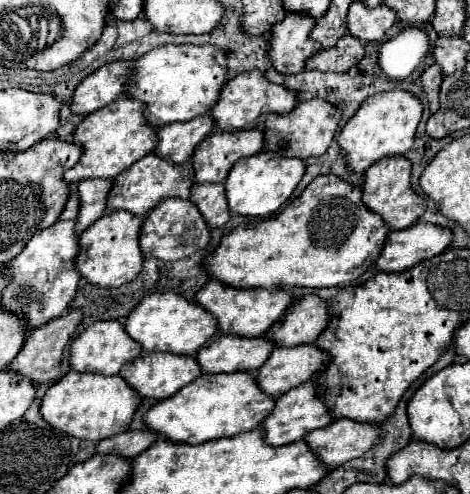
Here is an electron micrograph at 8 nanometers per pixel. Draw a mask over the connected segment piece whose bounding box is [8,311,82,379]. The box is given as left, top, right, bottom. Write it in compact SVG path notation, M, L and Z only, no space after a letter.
M68 311L68 313L64 313L62 317L50 321L48 325L34 329L34 331L26 337L26 341L24 341L20 353L18 353L18 355L14 357L14 361L8 365L8 371L20 373L20 375L24 375L24 377L34 377L34 379L36 379L36 377L58 377L58 373L60 373L60 359L62 359L64 347L68 345L72 333L76 331L80 319L82 319L82 311Z

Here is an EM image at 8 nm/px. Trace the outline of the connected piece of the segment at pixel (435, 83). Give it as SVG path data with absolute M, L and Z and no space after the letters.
M438 65L426 67L426 69L422 71L420 79L422 79L424 95L426 95L428 103L430 103L430 113L436 113L438 107L440 107L440 103L438 103L438 91L440 91L440 83L442 83L442 79L444 79L440 67L438 67Z

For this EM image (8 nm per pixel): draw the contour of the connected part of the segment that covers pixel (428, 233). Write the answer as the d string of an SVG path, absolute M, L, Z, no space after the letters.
M416 223L402 231L390 231L376 267L384 273L402 273L424 259L442 253L452 241L450 229L432 223Z

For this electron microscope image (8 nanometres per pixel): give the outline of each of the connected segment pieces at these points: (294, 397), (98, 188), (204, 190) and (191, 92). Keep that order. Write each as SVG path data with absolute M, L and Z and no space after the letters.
M308 381L308 383L302 383L282 395L278 395L272 413L260 423L260 427L264 431L264 441L272 447L280 447L280 445L294 443L298 439L302 439L304 435L308 435L310 431L314 431L318 427L326 427L328 423L332 423L332 415L324 407L324 403L318 401L314 381Z
M80 181L78 195L80 195L80 209L76 217L76 235L80 235L88 225L100 219L106 213L106 195L114 181Z
M224 183L194 185L190 191L190 201L200 209L210 229L222 227L230 219L226 195L224 195Z
M164 45L136 59L134 71L138 71L138 81L130 81L124 93L144 105L146 123L162 127L166 123L190 121L210 111L222 83L226 83L226 57L212 45Z

